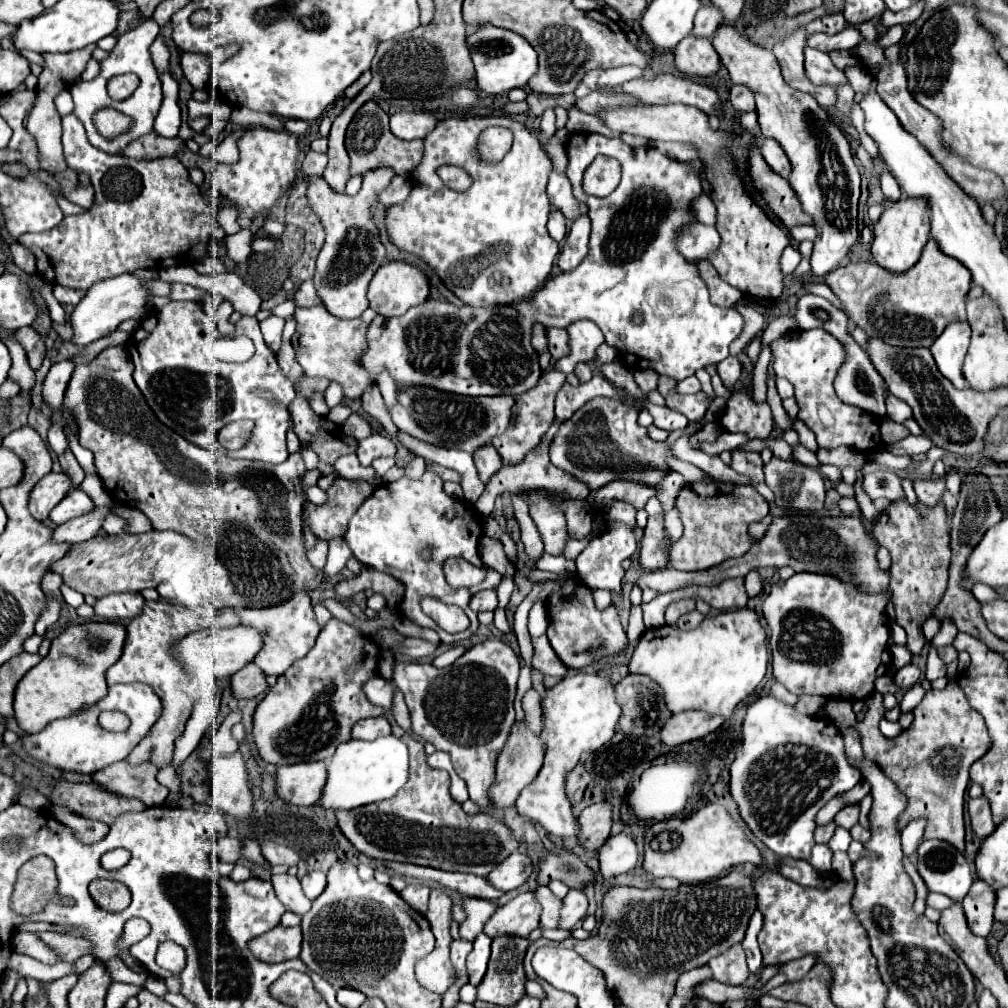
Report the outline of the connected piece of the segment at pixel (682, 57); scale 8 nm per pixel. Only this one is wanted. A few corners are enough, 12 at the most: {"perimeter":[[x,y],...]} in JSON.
{"perimeter":[[688,35],[674,49],[688,75],[714,75],[712,39]]}

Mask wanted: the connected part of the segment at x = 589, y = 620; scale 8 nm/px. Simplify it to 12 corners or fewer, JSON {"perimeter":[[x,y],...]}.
{"perimeter":[[572,574],[548,595],[548,641],[580,669],[626,647],[616,609]]}

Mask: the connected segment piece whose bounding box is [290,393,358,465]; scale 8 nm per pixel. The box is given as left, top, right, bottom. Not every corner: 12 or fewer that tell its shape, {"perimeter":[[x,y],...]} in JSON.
{"perimeter":[[298,393],[290,403],[300,445],[320,461],[356,453],[358,441],[316,415]]}

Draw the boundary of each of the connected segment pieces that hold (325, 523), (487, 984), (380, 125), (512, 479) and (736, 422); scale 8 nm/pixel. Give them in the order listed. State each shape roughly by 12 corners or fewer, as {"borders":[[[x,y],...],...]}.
{"borders":[[[338,481],[326,490],[328,505],[306,506],[312,533],[342,537],[348,519],[374,489]],[[492,939],[478,999],[512,1007],[524,995],[528,939]],[[376,101],[346,131],[350,175],[392,169],[412,175],[422,139],[392,135]],[[560,425],[548,429],[520,465],[502,466],[474,504],[490,516],[505,491],[564,489],[586,499],[590,489],[558,471],[548,445]],[[732,395],[720,417],[724,431],[766,439],[774,421],[768,403]]]}

